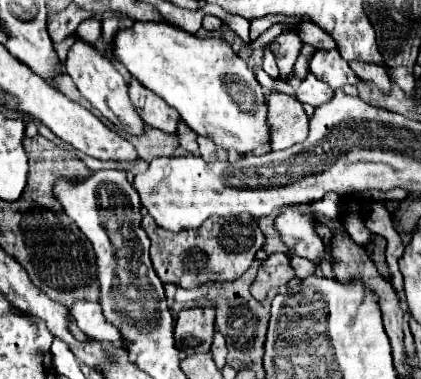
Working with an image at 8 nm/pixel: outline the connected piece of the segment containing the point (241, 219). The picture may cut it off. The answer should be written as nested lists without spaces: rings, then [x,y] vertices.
[[[238,215],[238,217],[210,217],[196,231],[170,233],[154,223],[154,219],[144,217],[142,229],[150,237],[150,259],[156,275],[162,283],[172,283],[176,287],[194,289],[206,285],[208,281],[234,281],[246,273],[256,253],[262,249],[264,235],[258,229],[254,217]]]

